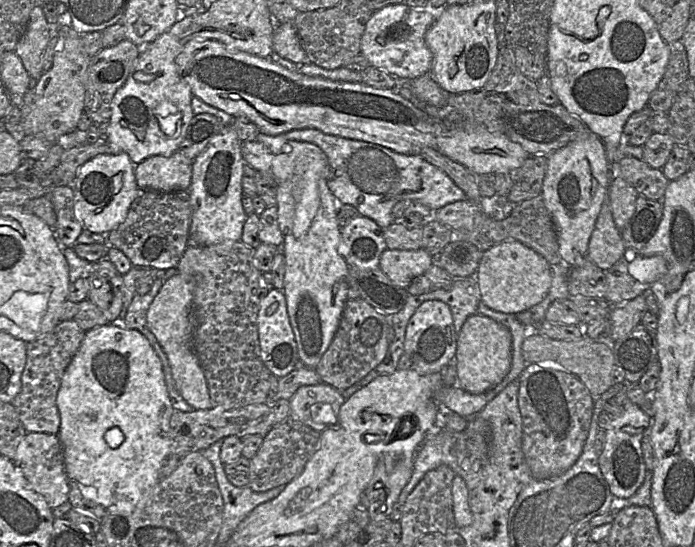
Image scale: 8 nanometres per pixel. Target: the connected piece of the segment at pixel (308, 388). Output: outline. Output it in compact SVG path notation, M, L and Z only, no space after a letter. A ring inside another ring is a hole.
M323 382L301 386L289 400L290 417L322 432L337 424L345 400L340 391Z

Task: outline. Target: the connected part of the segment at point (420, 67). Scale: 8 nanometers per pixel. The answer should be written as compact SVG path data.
M392 4L374 11L361 38L361 54L370 65L382 69L397 80L411 80L430 74L433 54L426 45L425 34L439 12L416 9L406 4Z

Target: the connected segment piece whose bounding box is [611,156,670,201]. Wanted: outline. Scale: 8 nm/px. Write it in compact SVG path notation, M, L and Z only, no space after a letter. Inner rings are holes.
M625 156L619 162L611 163L612 179L621 177L636 191L651 200L662 201L669 179L661 169L649 166L643 159Z

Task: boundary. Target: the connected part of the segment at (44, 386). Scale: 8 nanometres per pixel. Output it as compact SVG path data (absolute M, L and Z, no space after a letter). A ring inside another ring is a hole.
M71 319L59 321L50 332L27 343L26 363L21 375L21 389L11 402L27 433L58 434L60 414L56 404L57 393L63 374L78 351L84 335L85 331L75 320Z

